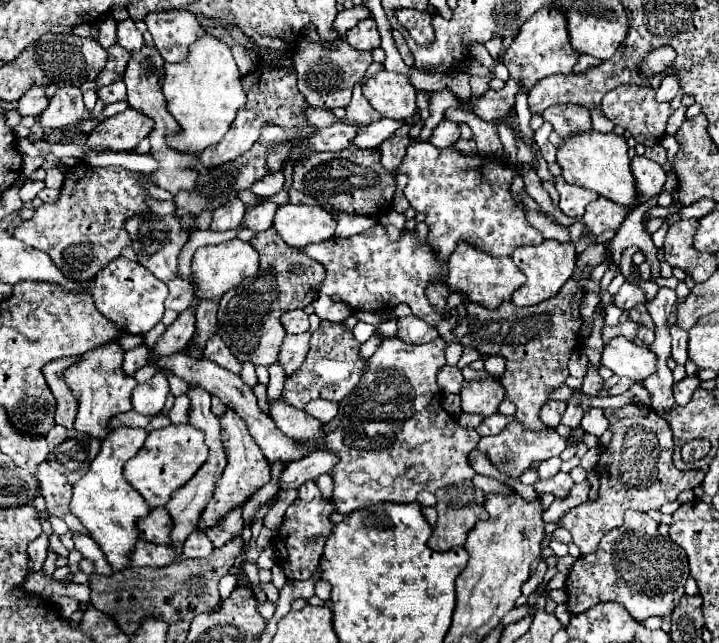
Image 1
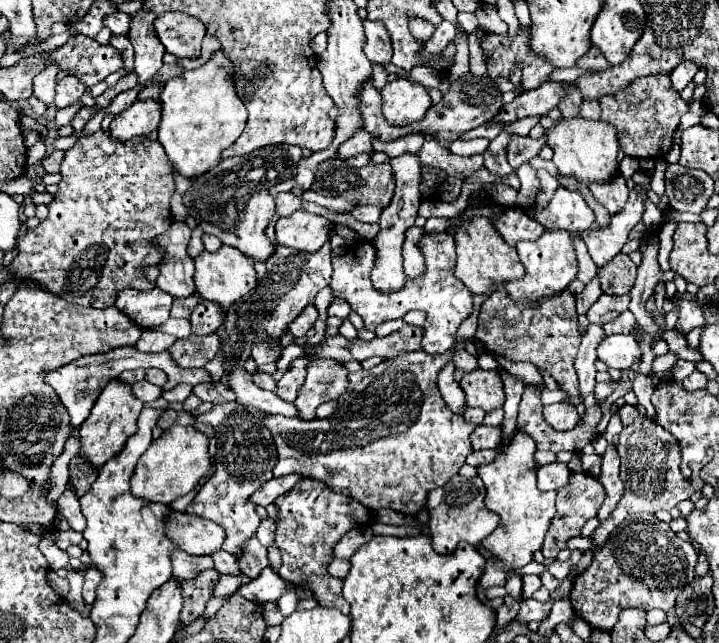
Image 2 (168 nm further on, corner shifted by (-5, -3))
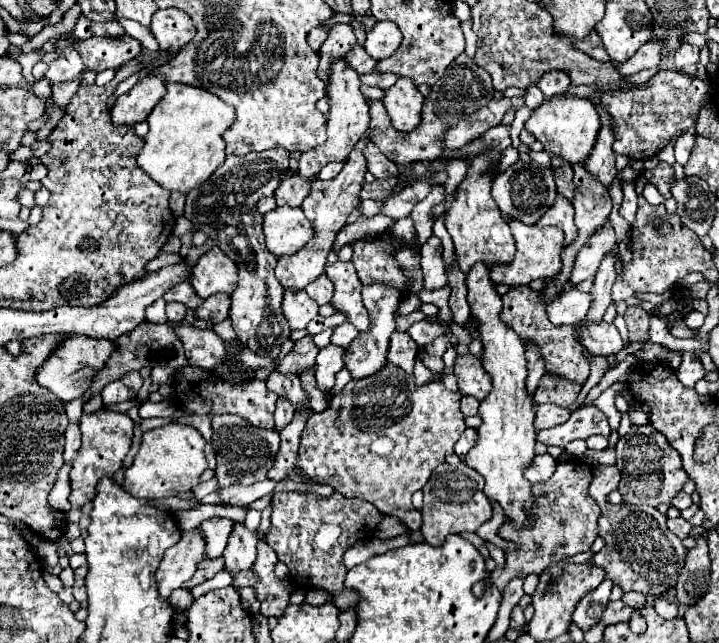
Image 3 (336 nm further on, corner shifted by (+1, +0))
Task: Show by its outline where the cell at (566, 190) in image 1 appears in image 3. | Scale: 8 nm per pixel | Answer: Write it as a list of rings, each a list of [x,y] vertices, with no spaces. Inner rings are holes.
[[[558,194],[556,202],[550,206],[550,210],[538,220],[538,226],[556,226],[564,232],[564,246],[568,246],[576,238],[576,226],[574,226],[574,206]]]

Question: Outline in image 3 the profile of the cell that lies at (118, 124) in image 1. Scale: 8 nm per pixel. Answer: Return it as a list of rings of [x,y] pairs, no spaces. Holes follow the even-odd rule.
[[[156,74],[142,76],[134,88],[120,96],[116,104],[112,106],[112,122],[116,126],[134,126],[136,122],[142,122],[148,118],[148,114],[154,110],[154,106],[162,100],[166,94],[166,78]]]

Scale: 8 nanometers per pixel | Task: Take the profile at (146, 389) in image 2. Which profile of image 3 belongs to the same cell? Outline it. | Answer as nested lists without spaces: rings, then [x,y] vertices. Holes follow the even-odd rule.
[[[110,382],[104,390],[102,390],[102,400],[104,404],[118,404],[118,402],[126,402],[130,400],[132,394],[130,390],[122,384],[122,382]]]

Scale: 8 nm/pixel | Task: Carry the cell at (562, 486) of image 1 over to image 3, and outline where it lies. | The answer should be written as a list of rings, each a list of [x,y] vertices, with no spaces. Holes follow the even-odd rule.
[[[536,454],[534,460],[532,460],[532,464],[524,470],[524,478],[528,482],[548,480],[554,474],[554,466],[556,466],[556,460],[550,454],[542,454],[542,456]]]

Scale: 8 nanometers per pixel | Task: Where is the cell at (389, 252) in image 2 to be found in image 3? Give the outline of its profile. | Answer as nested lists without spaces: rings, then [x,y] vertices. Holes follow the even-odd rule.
[[[372,284],[372,286],[366,286],[362,288],[362,302],[364,302],[364,308],[368,310],[370,314],[370,328],[360,332],[344,322],[340,326],[334,328],[332,332],[332,338],[330,342],[340,346],[340,348],[346,348],[346,354],[344,354],[344,366],[348,368],[348,372],[352,374],[352,380],[362,380],[366,376],[374,376],[374,372],[378,372],[380,368],[386,366],[386,352],[388,352],[388,344],[390,344],[390,336],[394,334],[396,330],[396,324],[394,324],[394,312],[400,304],[400,294],[398,290],[394,288],[388,288],[384,284]],[[358,334],[358,336],[356,336]],[[350,344],[350,346],[348,346]]]

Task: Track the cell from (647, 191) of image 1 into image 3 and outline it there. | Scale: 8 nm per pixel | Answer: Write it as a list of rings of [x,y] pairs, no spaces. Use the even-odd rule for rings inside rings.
[[[606,222],[588,242],[586,246],[580,250],[576,262],[574,262],[574,270],[570,276],[570,284],[576,286],[578,282],[590,278],[596,274],[602,258],[606,256],[608,250],[612,250],[616,246],[616,236],[614,236],[614,228],[610,222]]]

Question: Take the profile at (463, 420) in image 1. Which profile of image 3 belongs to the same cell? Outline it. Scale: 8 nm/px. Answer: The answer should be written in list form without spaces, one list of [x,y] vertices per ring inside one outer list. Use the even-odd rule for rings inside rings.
[[[466,394],[462,396],[462,412],[464,412],[464,416],[476,416],[478,406],[480,406],[480,402],[474,396],[466,396]]]

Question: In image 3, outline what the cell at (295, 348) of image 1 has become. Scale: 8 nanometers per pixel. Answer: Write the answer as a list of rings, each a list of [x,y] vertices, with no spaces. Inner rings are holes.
[[[278,398],[278,404],[276,404],[276,430],[280,432],[282,428],[286,428],[286,424],[290,424],[292,418],[294,418],[292,404],[288,404],[286,398]]]

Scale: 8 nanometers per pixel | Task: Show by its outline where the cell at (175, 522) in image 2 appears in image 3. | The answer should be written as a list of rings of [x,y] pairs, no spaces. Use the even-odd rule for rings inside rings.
[[[214,516],[206,522],[202,522],[200,530],[202,530],[204,540],[206,540],[206,556],[208,558],[218,558],[218,556],[222,556],[222,552],[228,544],[230,532],[234,530],[234,522],[228,520],[228,518]]]

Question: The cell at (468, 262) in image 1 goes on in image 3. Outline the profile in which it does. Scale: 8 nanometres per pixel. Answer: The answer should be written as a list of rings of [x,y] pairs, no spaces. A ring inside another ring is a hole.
[[[486,152],[486,156],[474,156],[474,160],[468,160],[470,168],[464,176],[464,180],[456,188],[456,198],[446,210],[446,228],[454,240],[458,264],[462,272],[468,272],[476,262],[490,264],[508,264],[516,252],[512,232],[508,228],[508,220],[498,210],[490,190],[492,180],[498,174],[496,166],[502,152]]]

